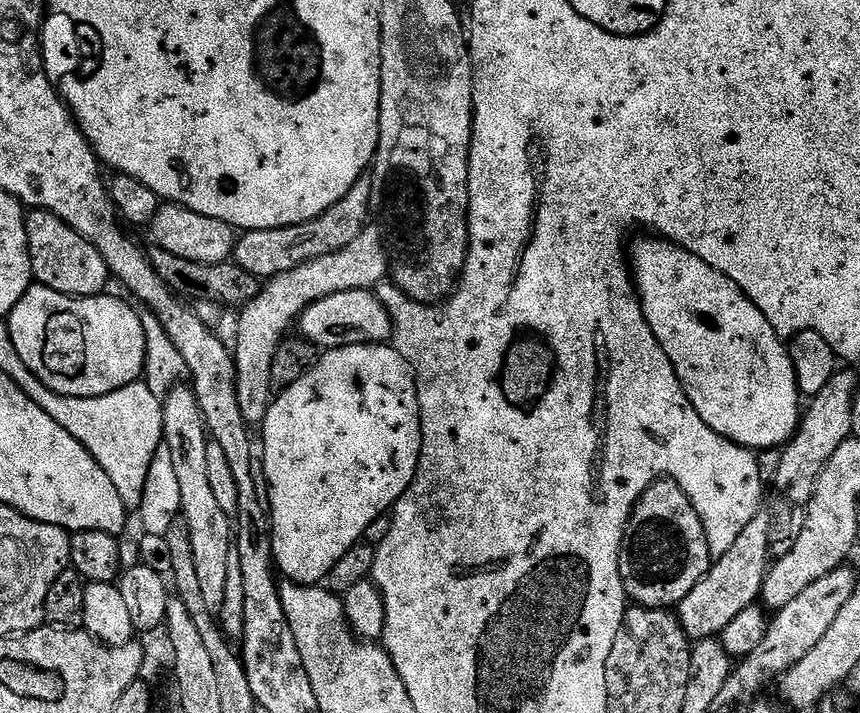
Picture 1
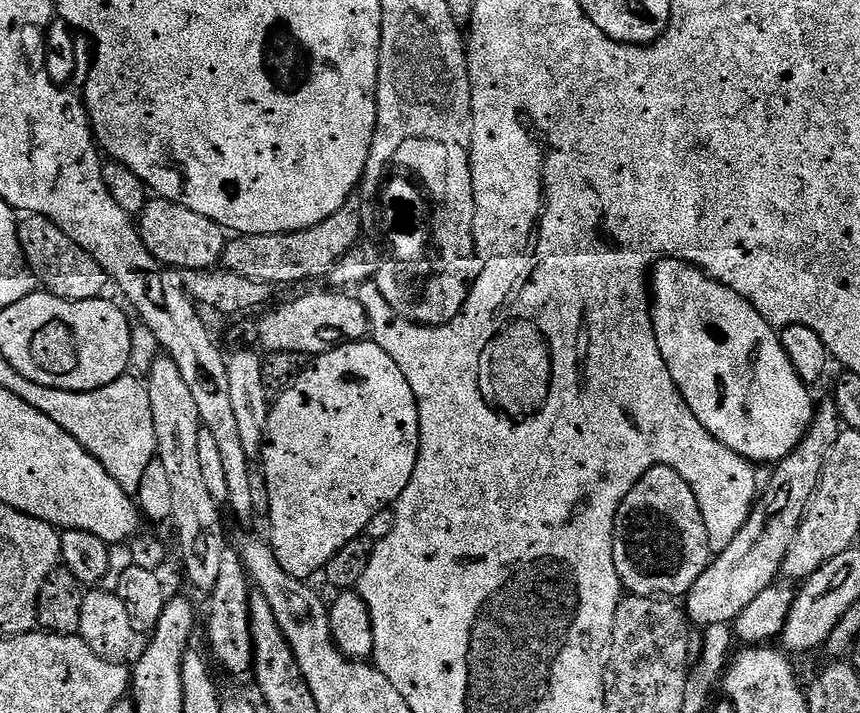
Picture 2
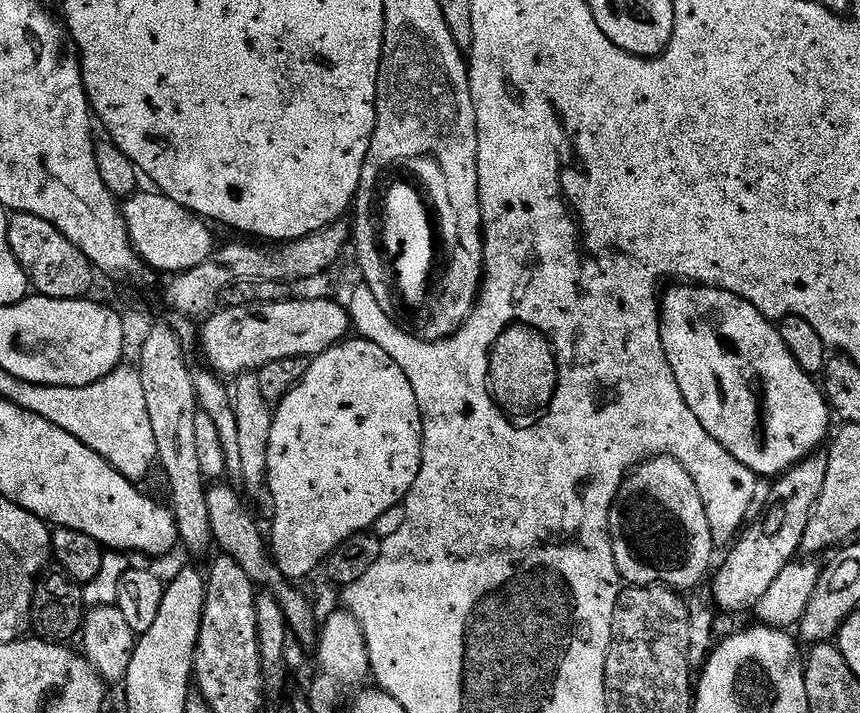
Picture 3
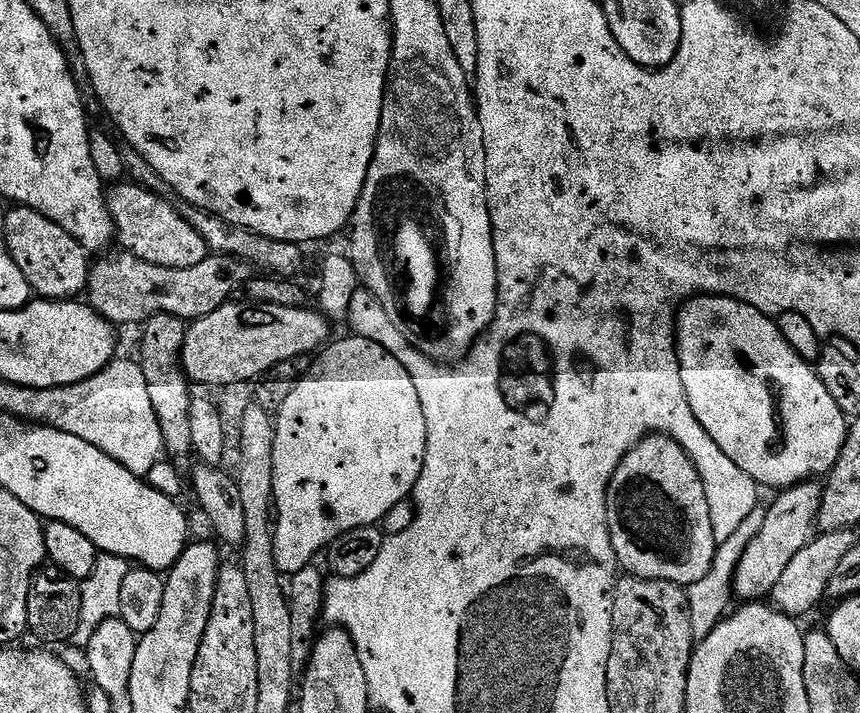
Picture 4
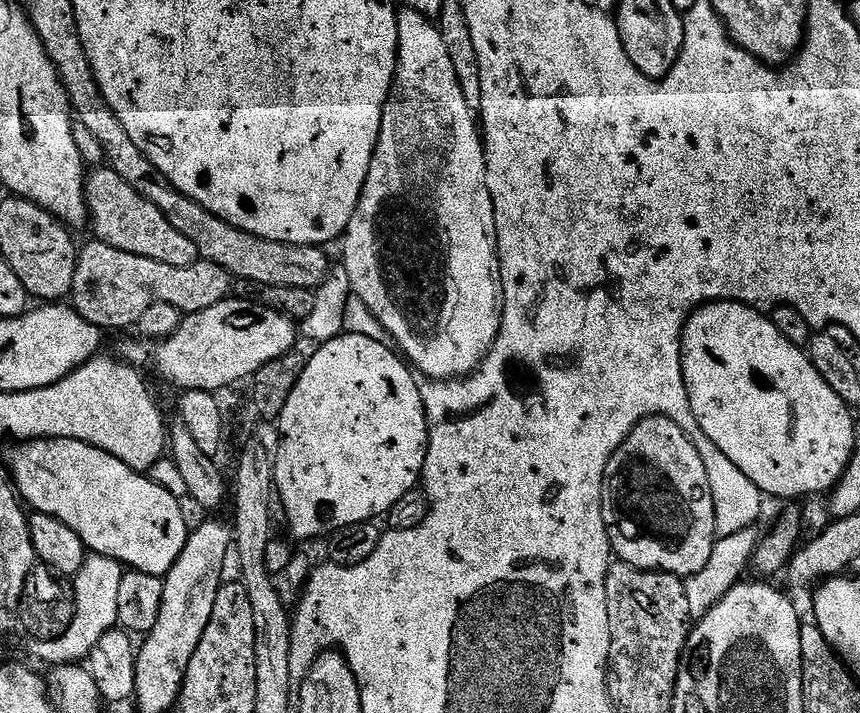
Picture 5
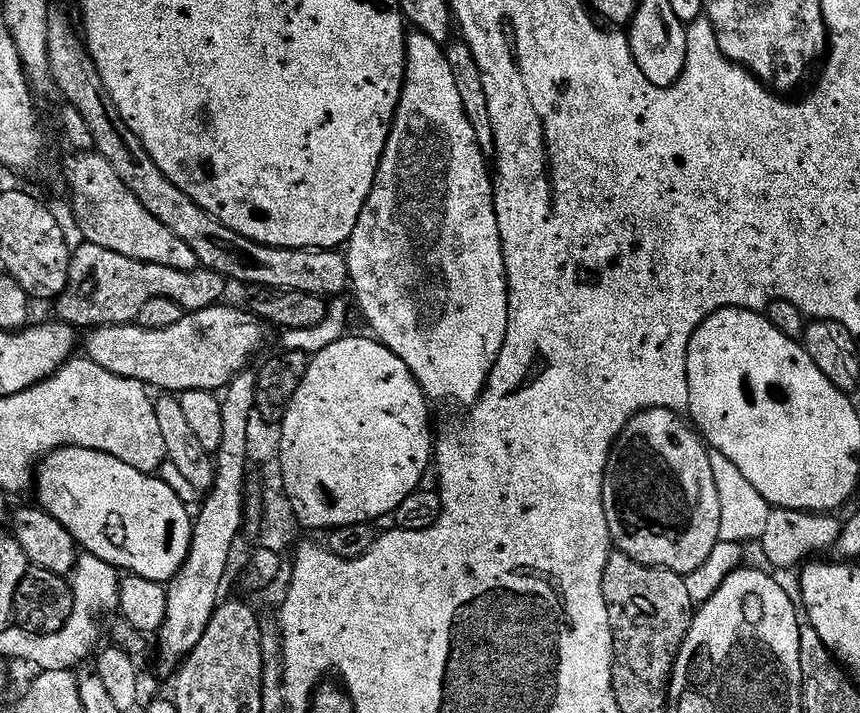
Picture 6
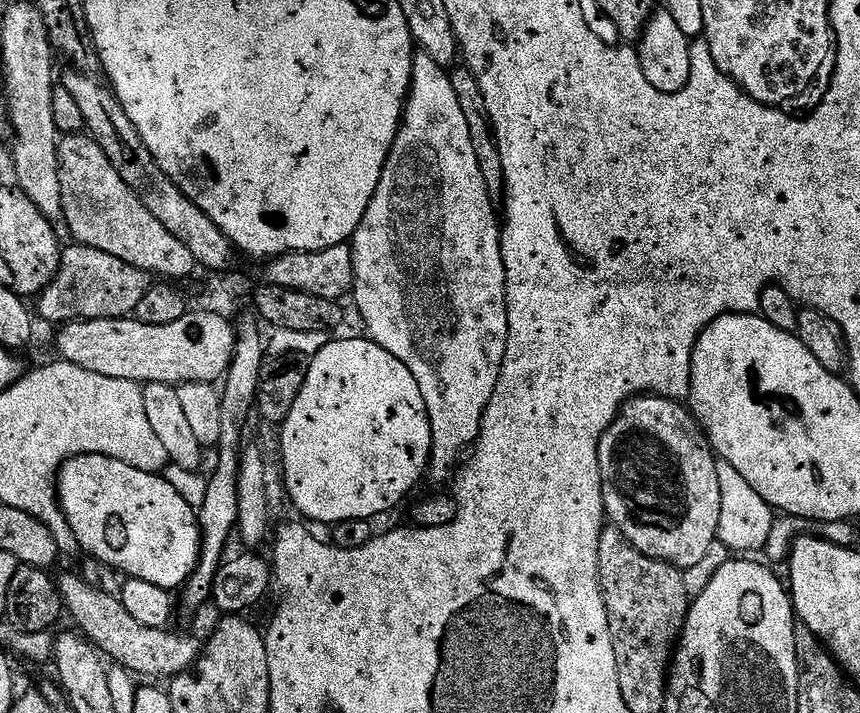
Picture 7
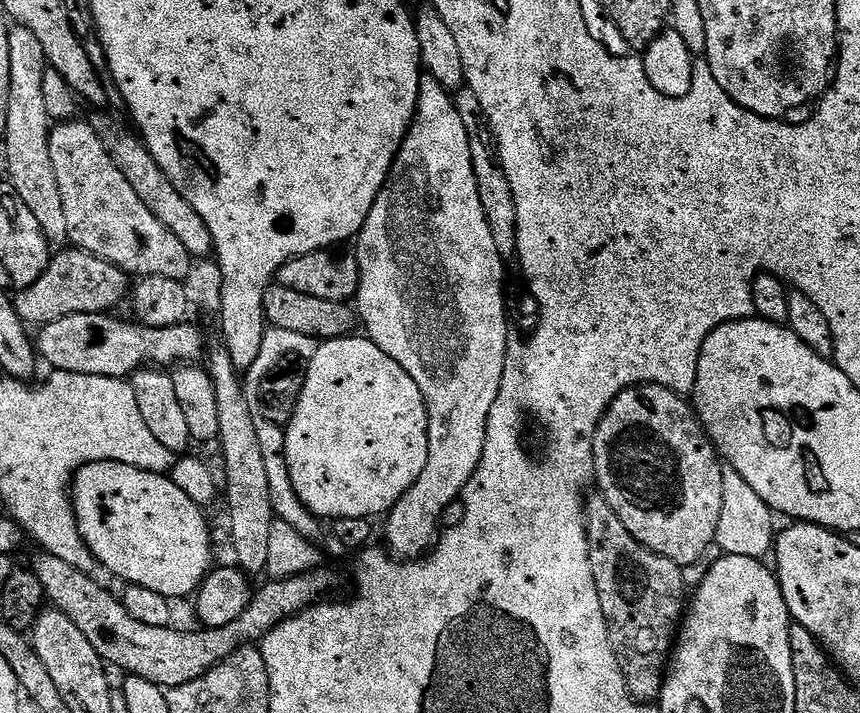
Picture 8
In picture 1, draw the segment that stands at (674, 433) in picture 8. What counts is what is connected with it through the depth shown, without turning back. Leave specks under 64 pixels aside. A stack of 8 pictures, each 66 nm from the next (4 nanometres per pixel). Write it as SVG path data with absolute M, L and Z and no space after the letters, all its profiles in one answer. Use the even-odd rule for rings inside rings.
M670 478L655 480L641 494L640 501L632 507L632 516L622 538L620 547L620 577L629 601L635 602L641 608L671 609L679 606L698 586L698 582L712 569L714 554L708 545L708 530L702 526L702 518L698 518L698 510L694 510L694 502Z

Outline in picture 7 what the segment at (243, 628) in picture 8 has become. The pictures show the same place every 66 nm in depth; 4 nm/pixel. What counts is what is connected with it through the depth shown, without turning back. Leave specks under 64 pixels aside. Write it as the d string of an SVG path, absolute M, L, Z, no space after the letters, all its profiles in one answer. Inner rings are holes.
M68 572L59 577L60 597L64 600L67 615L76 619L79 635L83 636L97 652L103 654L113 665L126 669L136 678L141 676L168 676L175 678L188 671L202 655L201 641L192 636L179 636L165 628L144 626L123 606L119 595L111 596L95 588L88 580Z

